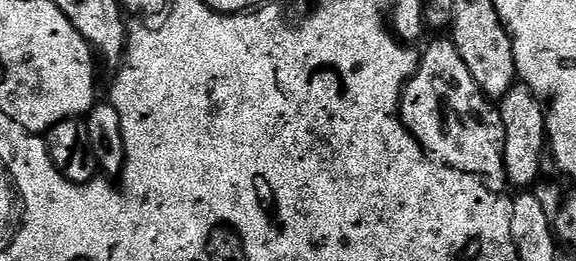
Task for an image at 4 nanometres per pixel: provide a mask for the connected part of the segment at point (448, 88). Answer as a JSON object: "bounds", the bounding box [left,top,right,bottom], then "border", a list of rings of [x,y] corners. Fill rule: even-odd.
{"bounds":[400,39,507,186],"border":[[[453,39],[434,40],[426,52],[424,48],[416,74],[402,92],[400,115],[410,133],[441,164],[480,176],[491,186],[507,183],[501,107],[476,86],[476,78],[460,58]]]}

